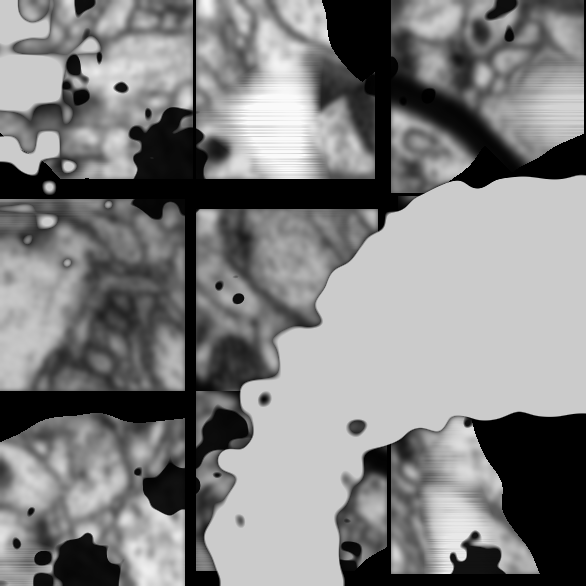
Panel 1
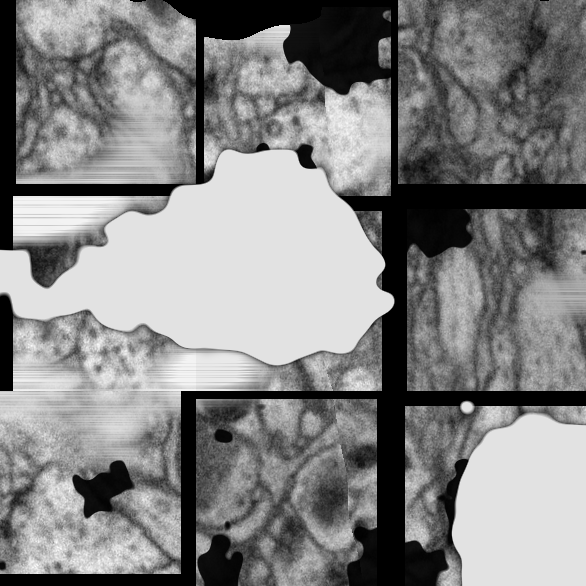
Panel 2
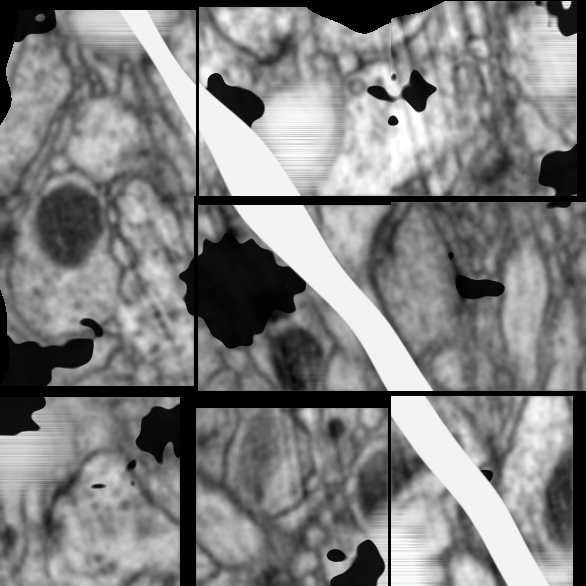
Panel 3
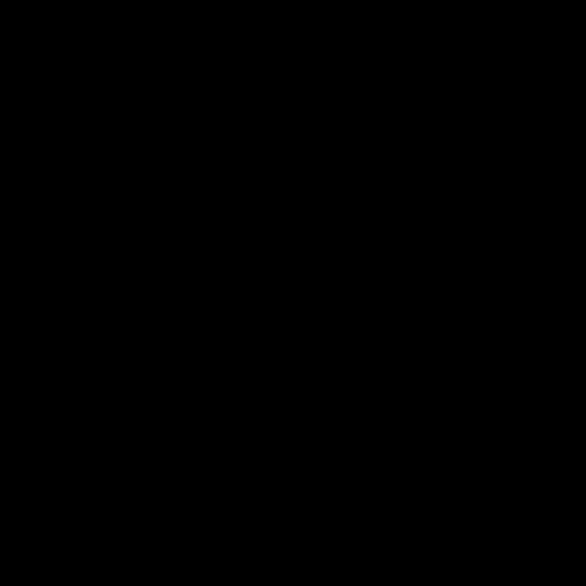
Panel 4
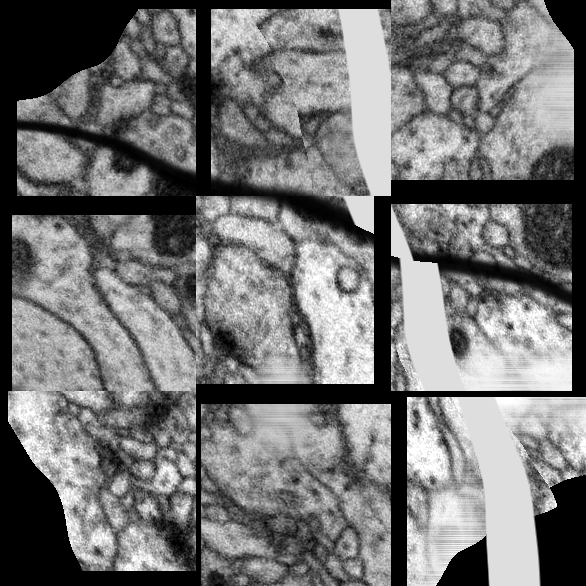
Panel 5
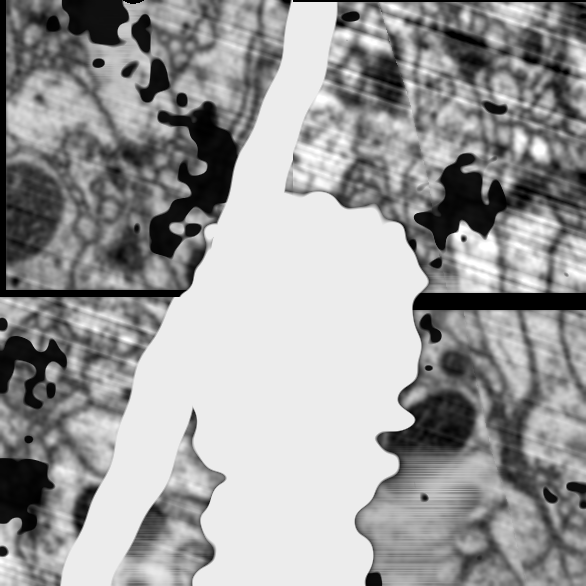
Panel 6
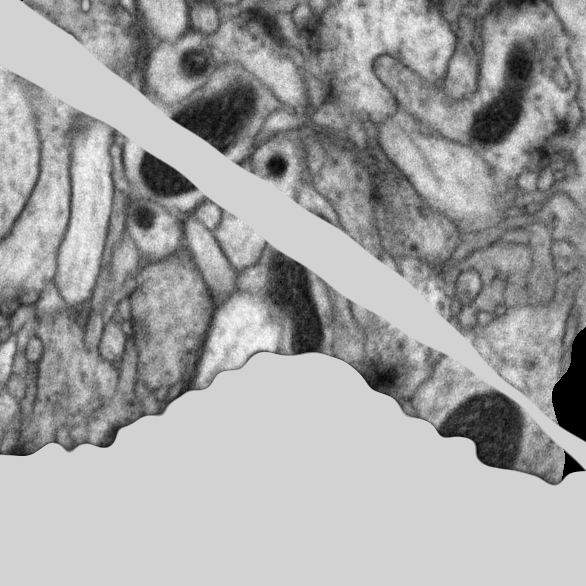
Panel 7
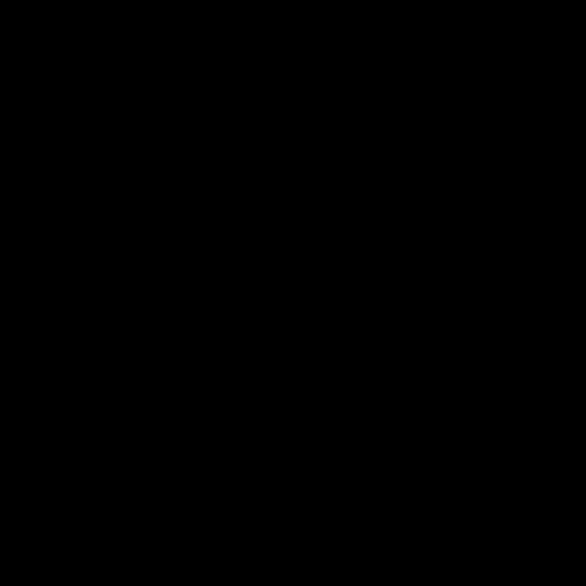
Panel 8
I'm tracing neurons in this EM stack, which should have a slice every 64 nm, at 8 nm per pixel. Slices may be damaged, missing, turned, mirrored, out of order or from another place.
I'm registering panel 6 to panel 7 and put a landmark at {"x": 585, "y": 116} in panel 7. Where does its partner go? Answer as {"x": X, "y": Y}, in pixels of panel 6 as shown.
{"x": 14, "y": 550}

